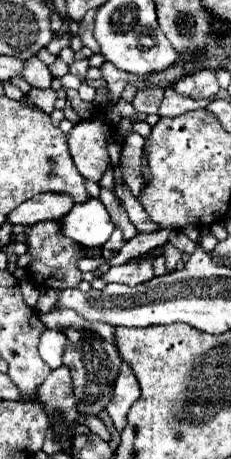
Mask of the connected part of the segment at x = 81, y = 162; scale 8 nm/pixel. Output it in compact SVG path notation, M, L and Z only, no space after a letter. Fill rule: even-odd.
M105 111L95 112L92 118L78 122L66 136L68 150L78 172L92 182L98 182L110 164L106 152L106 136L110 134L112 126Z

